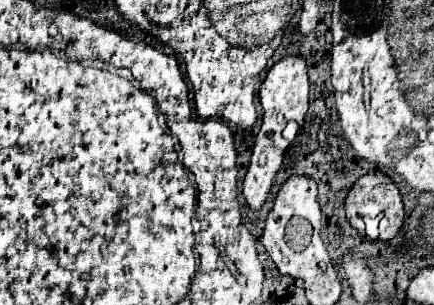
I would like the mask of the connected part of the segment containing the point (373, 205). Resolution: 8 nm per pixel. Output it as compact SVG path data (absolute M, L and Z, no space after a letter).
M381 172L367 174L353 184L345 200L345 210L347 214L357 216L377 216L379 212L383 212L379 240L395 238L405 220L401 192L395 182Z

